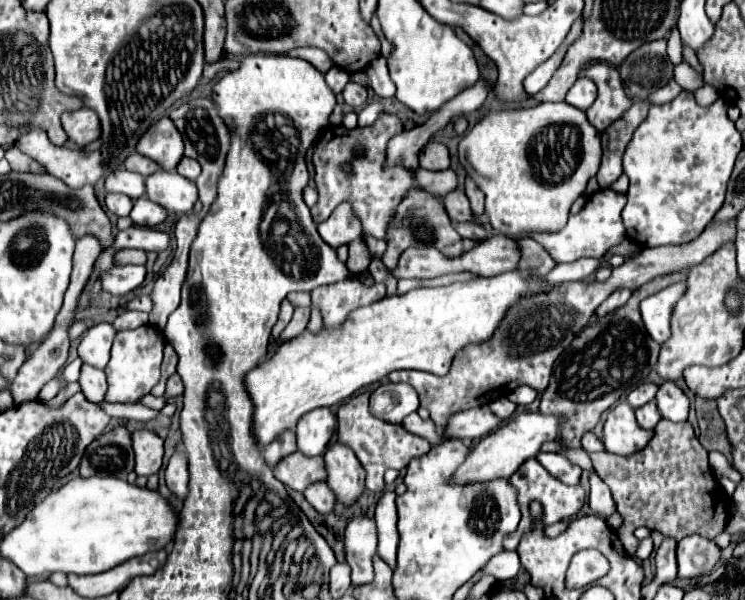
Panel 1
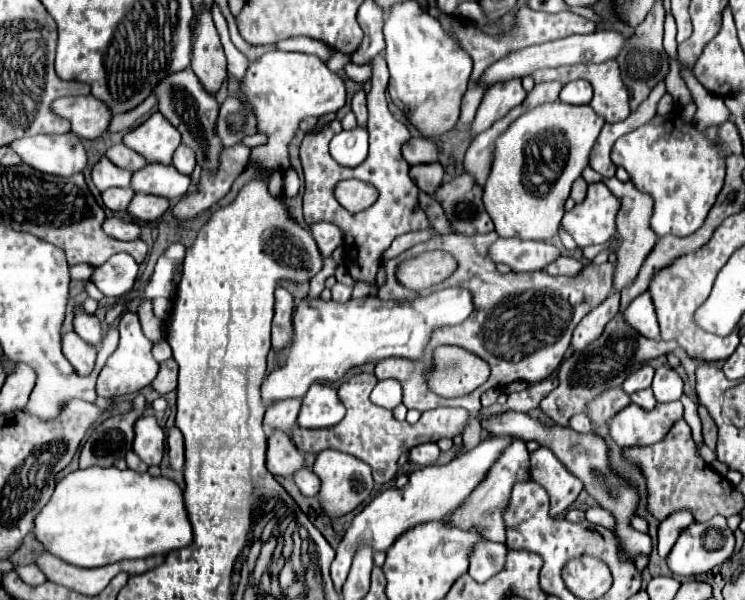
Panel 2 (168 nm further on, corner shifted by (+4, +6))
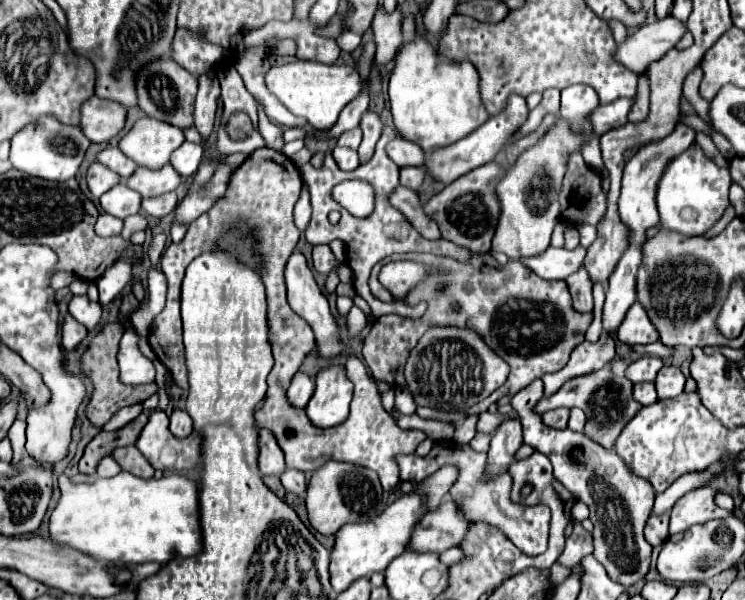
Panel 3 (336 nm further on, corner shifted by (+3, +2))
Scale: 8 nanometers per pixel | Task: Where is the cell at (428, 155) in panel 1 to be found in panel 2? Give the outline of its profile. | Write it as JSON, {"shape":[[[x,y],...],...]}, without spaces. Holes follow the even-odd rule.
{"shape":[[[411,137],[403,145],[403,157],[409,165],[419,165],[419,163],[435,163],[439,161],[439,151],[437,145],[427,139],[427,137]]]}

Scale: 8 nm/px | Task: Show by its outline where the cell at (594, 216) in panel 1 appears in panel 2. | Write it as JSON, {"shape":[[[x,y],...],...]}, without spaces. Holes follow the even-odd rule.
{"shape":[[[605,183],[589,185],[583,203],[577,203],[563,215],[561,227],[575,239],[577,247],[599,245],[615,237],[615,213],[619,211],[619,199],[611,195]]]}

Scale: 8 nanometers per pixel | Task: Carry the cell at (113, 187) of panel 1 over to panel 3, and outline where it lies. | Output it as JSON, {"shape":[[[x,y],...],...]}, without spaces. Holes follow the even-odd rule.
{"shape":[[[96,161],[90,165],[90,169],[86,173],[86,183],[94,197],[102,197],[108,189],[112,189],[116,183],[120,183],[120,177]]]}

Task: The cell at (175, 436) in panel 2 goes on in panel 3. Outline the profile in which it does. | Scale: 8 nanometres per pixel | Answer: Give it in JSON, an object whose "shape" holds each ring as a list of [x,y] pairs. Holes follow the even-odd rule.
{"shape":[[[174,409],[170,415],[170,431],[176,437],[188,437],[192,433],[192,419],[184,409]]]}

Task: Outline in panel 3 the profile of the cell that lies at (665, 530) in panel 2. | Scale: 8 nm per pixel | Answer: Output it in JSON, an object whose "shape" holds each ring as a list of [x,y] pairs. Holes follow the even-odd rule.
{"shape":[[[700,487],[694,489],[686,495],[682,495],[670,515],[670,535],[682,533],[692,525],[698,523],[706,523],[710,519],[718,519],[718,517],[726,517],[728,513],[720,507],[716,507],[714,497],[716,497],[716,487]]]}

